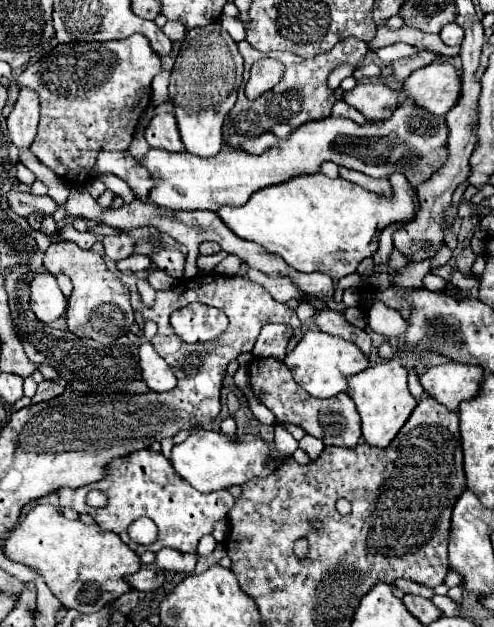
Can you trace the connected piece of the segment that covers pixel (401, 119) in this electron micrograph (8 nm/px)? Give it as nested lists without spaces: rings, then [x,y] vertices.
[[[405,100],[401,108],[393,112],[389,120],[381,122],[371,122],[365,126],[355,124],[353,120],[347,118],[323,118],[319,122],[309,122],[307,126],[299,126],[293,130],[289,140],[279,142],[279,150],[267,150],[267,154],[261,156],[251,156],[247,152],[237,152],[237,150],[221,150],[215,158],[195,158],[187,152],[167,152],[159,148],[149,148],[147,154],[139,160],[141,166],[145,166],[151,174],[153,188],[149,190],[149,200],[157,206],[171,208],[171,210],[213,210],[217,212],[219,206],[241,206],[249,200],[253,192],[259,188],[271,186],[285,182],[287,178],[293,178],[295,174],[305,174],[305,172],[317,172],[321,162],[333,160],[339,166],[347,166],[353,170],[359,170],[371,178],[387,178],[393,172],[403,172],[407,180],[417,186],[419,182],[425,182],[435,174],[443,162],[447,160],[447,126],[445,120],[433,114],[427,114],[427,110],[419,110],[413,106],[411,100]]]

